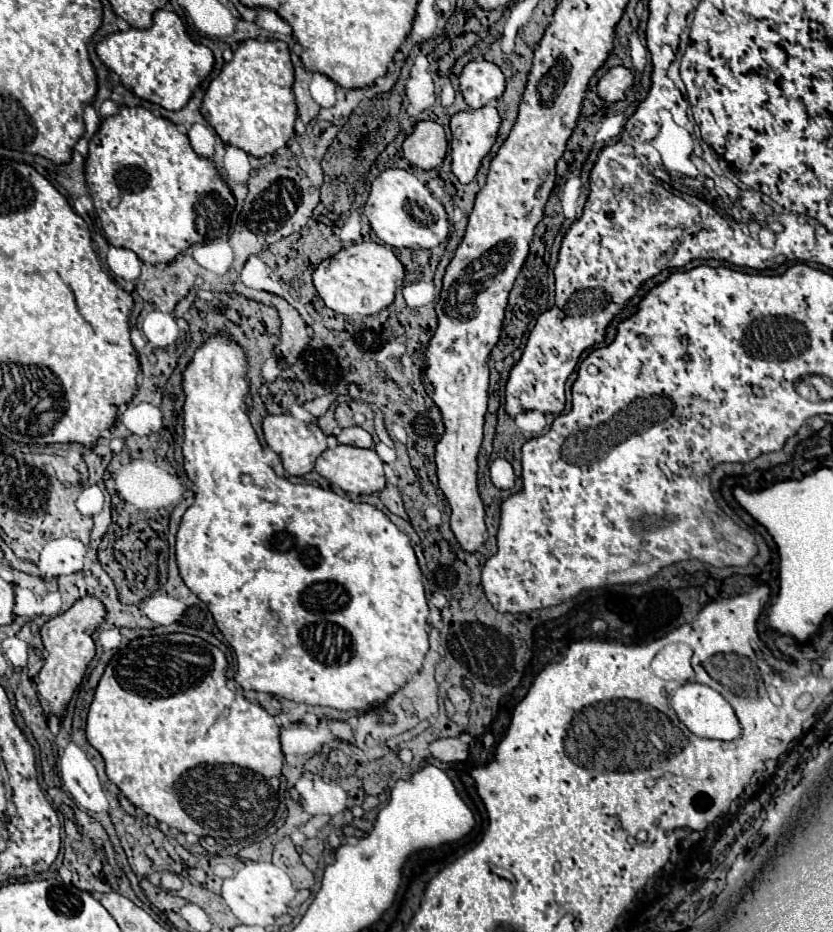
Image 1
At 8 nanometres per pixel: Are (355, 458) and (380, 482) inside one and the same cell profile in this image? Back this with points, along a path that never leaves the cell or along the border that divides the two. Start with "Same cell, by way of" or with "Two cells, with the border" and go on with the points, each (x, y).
Same cell, by way of (365, 473)

